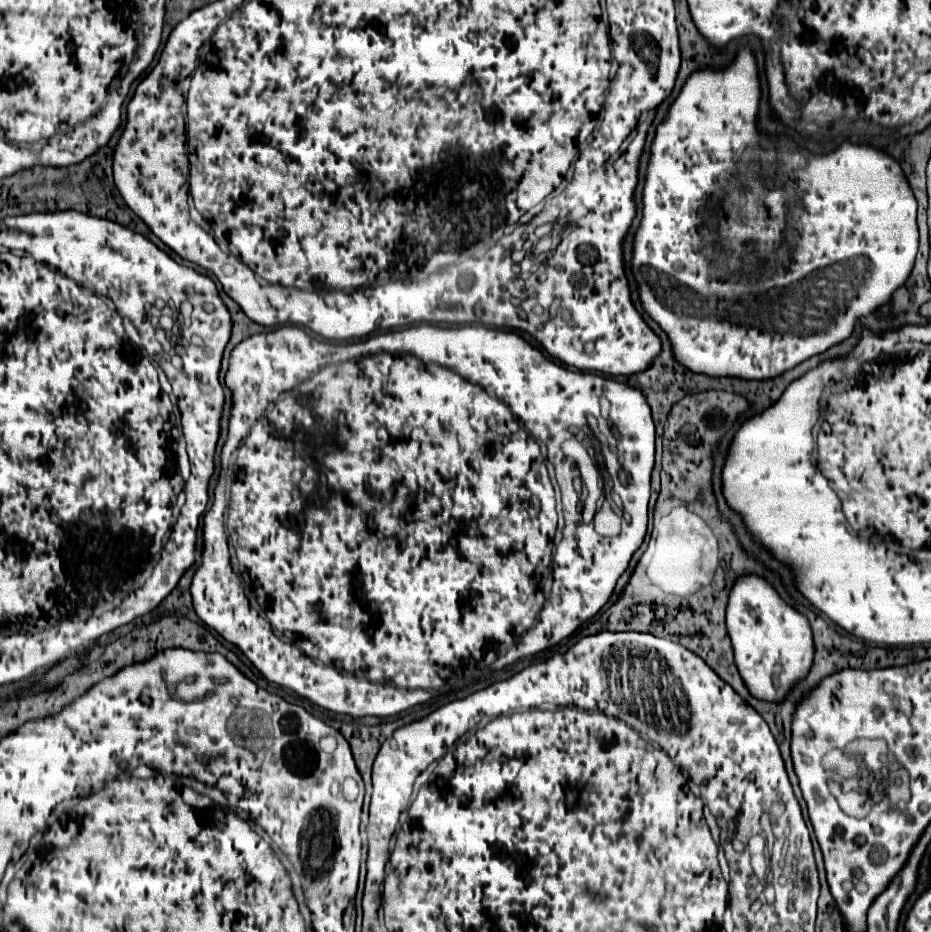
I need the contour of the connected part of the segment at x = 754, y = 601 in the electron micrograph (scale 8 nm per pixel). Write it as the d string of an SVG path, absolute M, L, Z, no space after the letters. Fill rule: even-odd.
M745 574L735 580L727 598L727 632L735 664L751 696L763 702L783 702L791 688L807 678L813 664L813 632L807 616L789 606L759 574Z

